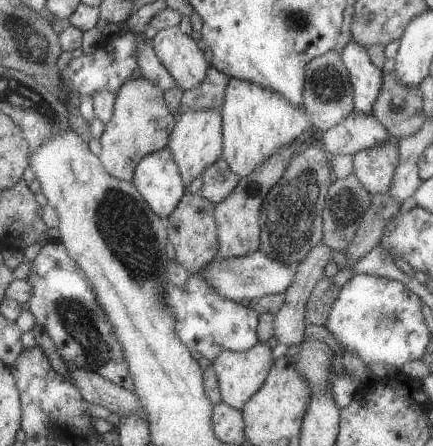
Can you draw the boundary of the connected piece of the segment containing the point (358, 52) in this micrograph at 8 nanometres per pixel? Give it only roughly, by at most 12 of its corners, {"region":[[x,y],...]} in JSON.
{"region":[[348,41],[340,54],[353,86],[353,110],[370,113],[382,71]]}

